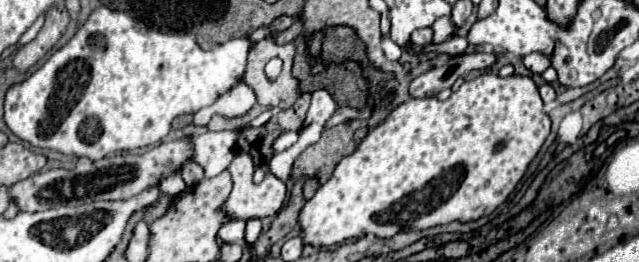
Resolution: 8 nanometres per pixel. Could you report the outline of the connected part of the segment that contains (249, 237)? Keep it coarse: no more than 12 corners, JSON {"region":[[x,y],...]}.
{"region":[[251,217],[245,223],[245,241],[257,241],[261,219]]}

